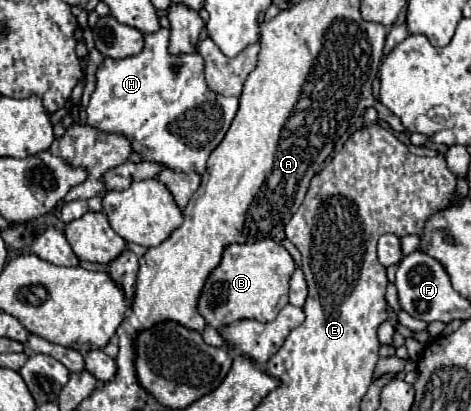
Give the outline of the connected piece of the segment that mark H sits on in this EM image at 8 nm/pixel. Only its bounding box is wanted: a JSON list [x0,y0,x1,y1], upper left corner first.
[86,29,238,175]

